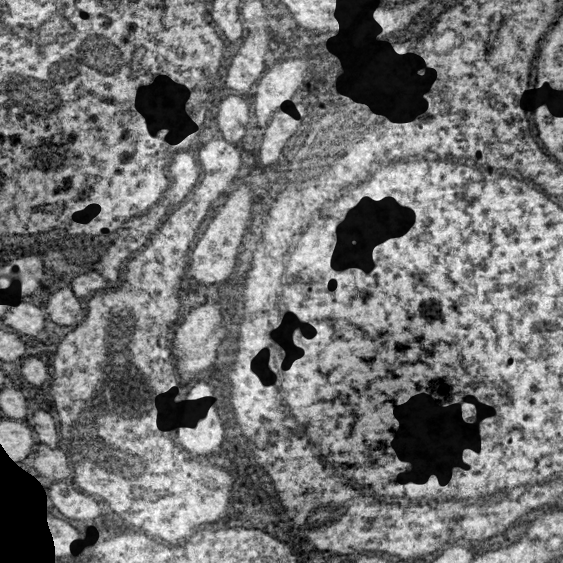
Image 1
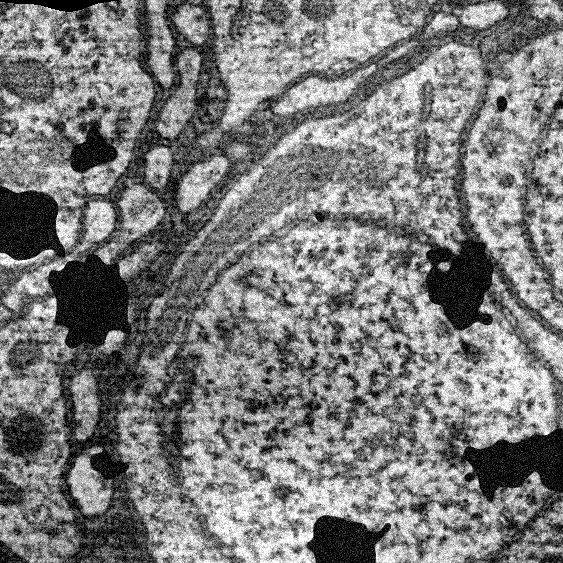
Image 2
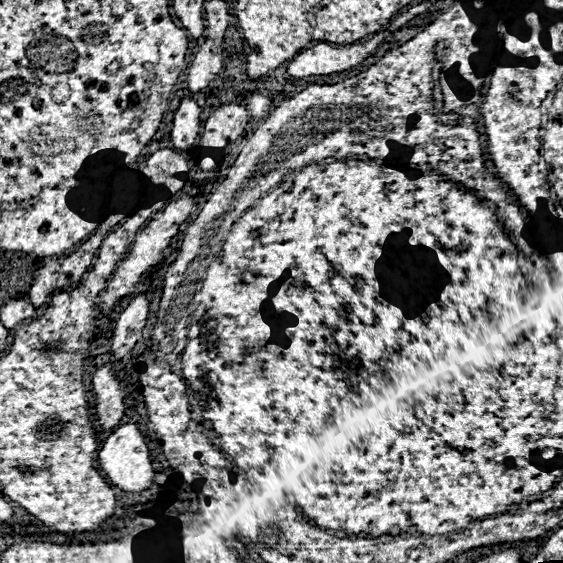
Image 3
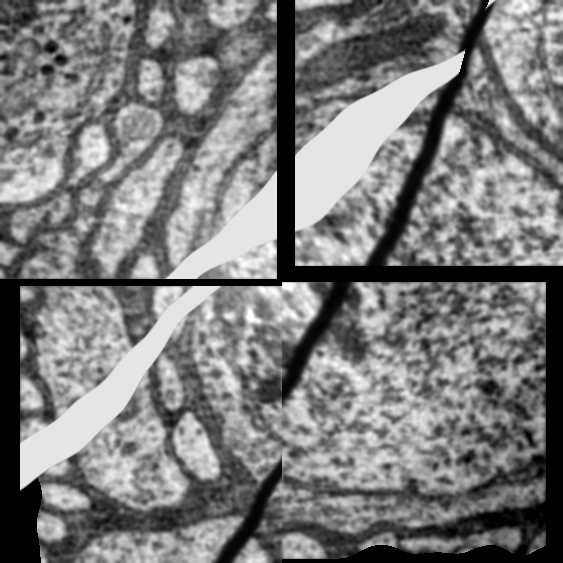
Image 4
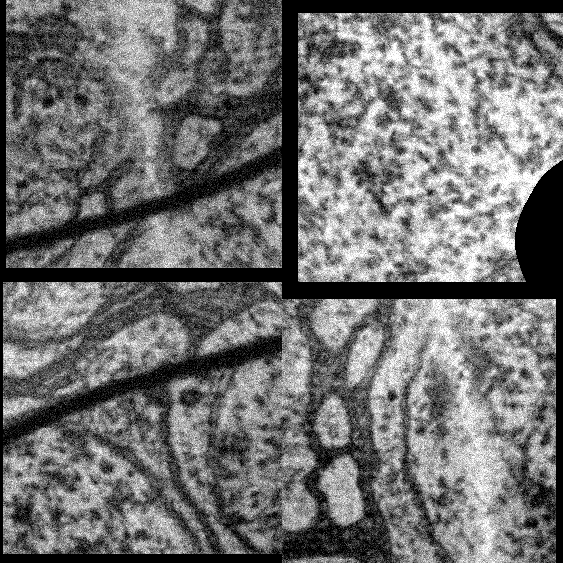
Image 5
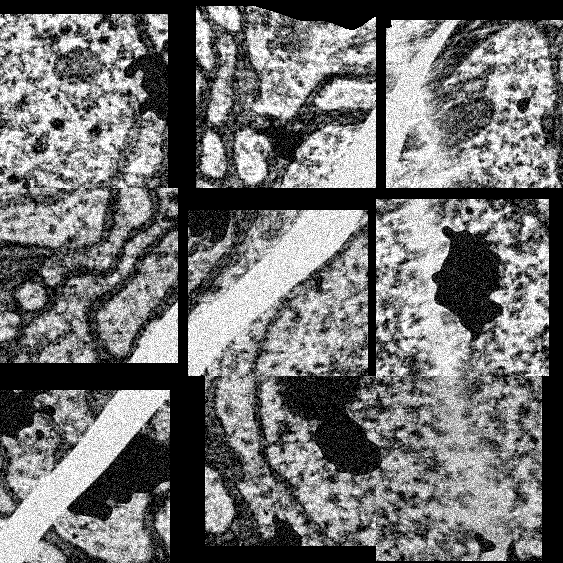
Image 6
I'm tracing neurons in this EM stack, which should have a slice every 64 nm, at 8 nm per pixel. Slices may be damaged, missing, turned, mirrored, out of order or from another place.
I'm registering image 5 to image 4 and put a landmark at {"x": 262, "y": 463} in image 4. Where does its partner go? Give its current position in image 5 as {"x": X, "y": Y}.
{"x": 401, "y": 513}

